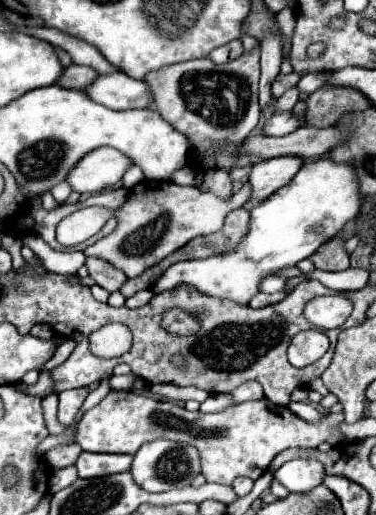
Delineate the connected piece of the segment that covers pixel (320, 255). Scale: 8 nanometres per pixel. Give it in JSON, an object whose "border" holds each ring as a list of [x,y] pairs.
{"border":[[[332,238],[326,244],[322,244],[312,256],[310,260],[314,262],[316,268],[320,270],[346,270],[348,264],[348,254],[342,248],[342,240],[340,238]]]}

